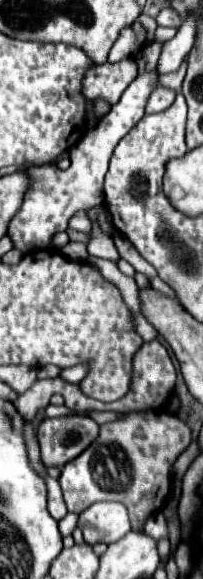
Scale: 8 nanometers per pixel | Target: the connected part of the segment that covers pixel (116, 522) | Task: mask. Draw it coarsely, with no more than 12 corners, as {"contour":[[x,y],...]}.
{"contour":[[108,501],[80,513],[84,541],[114,543],[132,527],[128,509]]}

